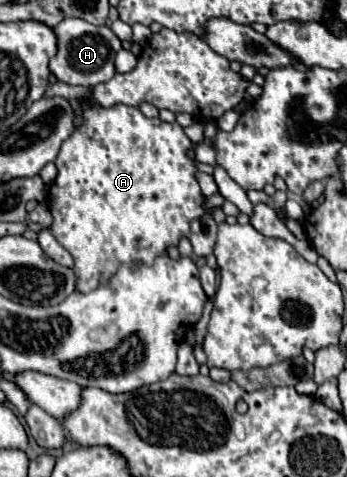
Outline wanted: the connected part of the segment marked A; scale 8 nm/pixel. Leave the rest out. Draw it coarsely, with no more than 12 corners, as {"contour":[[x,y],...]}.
{"contour":[[89,107],[49,187],[77,291],[205,213],[179,123]]}

